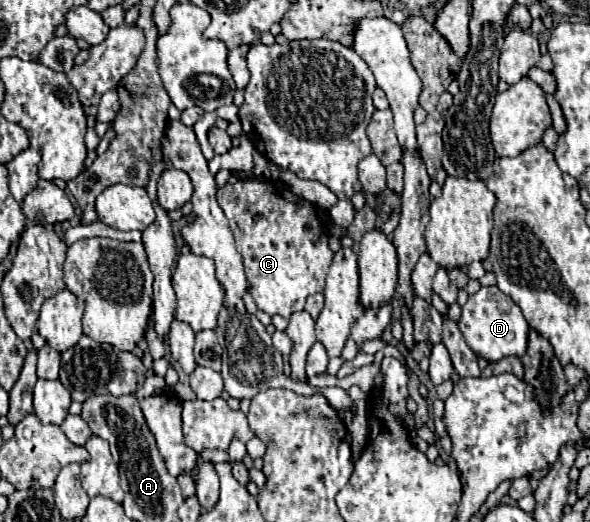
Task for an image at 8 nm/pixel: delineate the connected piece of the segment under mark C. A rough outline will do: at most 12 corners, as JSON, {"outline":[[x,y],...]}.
{"outline":[[274,181],[218,189],[258,309],[290,319],[334,253]]}

